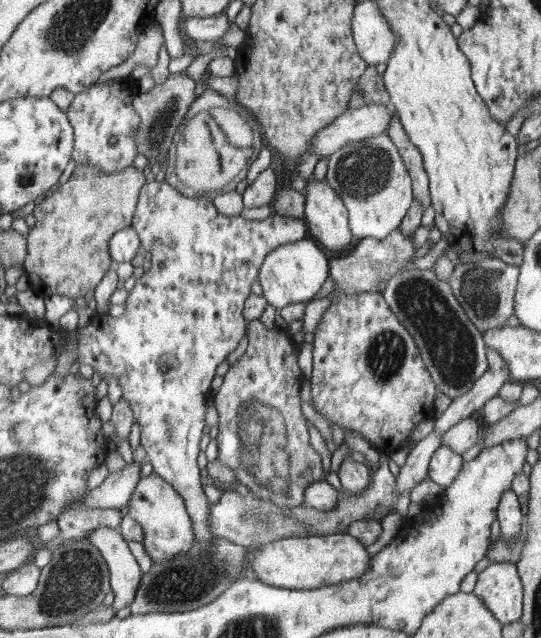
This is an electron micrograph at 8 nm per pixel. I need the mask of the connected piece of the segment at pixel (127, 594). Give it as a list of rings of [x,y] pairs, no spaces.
[[[101,527],[86,538],[104,558],[110,574],[110,589],[115,596],[113,611],[130,607],[141,584],[139,563],[132,555],[128,543],[117,529]]]

